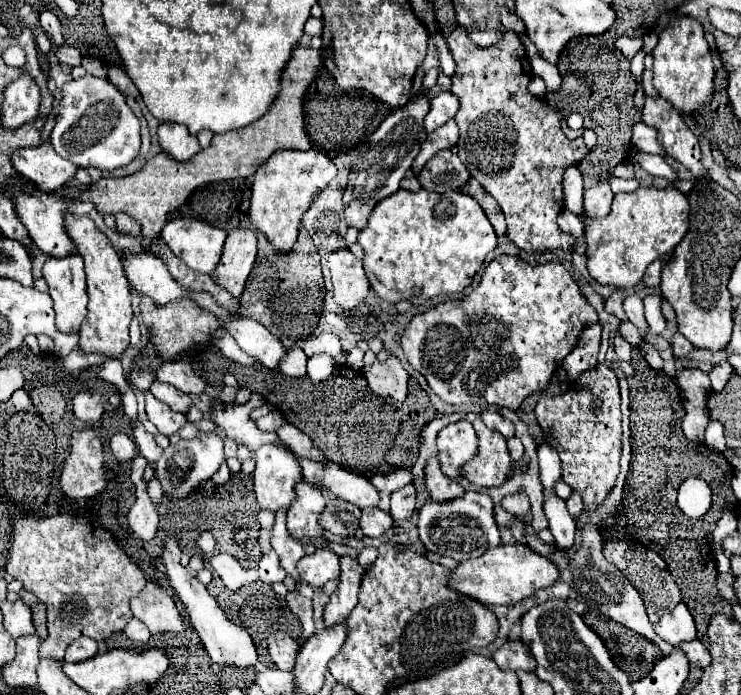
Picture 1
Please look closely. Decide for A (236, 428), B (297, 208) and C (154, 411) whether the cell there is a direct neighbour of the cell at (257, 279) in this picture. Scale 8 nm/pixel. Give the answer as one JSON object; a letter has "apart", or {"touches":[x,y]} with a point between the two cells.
{"A":"apart","B":{"touches":[278,247]},"C":"apart"}

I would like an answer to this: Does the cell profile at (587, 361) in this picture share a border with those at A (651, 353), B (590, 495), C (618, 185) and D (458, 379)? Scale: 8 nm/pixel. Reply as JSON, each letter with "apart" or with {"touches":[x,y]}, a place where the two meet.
{"A":"apart","B":{"touches":[583,372]},"C":"apart","D":{"touches":[577,342]}}

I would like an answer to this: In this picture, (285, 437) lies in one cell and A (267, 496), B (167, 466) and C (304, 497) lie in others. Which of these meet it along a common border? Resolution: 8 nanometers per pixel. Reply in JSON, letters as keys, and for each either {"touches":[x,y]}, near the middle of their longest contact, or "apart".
{"A":{"touches":[291,449]},"B":"apart","C":"apart"}

